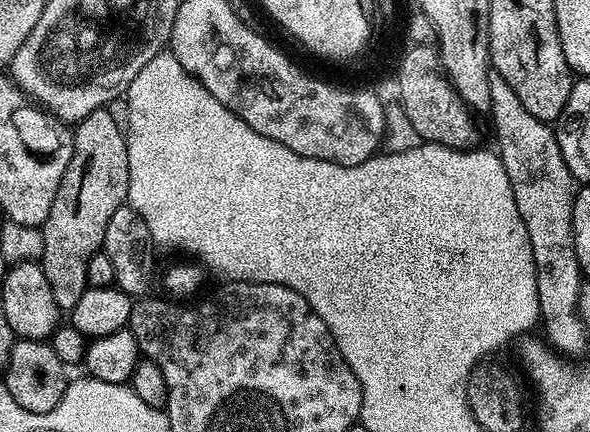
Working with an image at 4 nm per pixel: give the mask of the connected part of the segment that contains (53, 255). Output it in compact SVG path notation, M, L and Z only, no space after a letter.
M108 107L100 108L91 114L87 114L87 118L76 121L75 127L72 129L73 153L71 154L71 162L63 174L63 182L59 182L59 190L55 194L55 202L51 202L51 214L47 214L45 223L40 227L41 233L43 234L43 254L39 263L43 274L47 274L47 283L51 286L51 295L55 297L55 302L63 310L73 308L75 302L79 302L79 298L83 298L86 288L89 287L89 283L87 282L87 262L91 262L91 258L95 253L102 251L101 243L103 242L103 234L107 234L107 222L111 219L111 214L115 214L115 210L126 207L129 198L129 159L127 158L125 132L119 120L119 125L117 125L116 118L109 111L110 109Z

